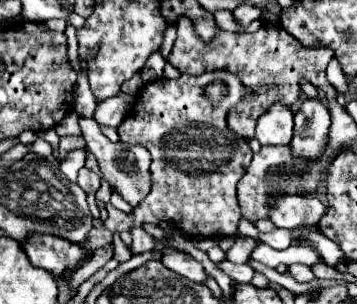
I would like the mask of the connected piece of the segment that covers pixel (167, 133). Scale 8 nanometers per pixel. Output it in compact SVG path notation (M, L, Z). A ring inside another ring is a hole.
M225 71L147 83L141 89L141 99L137 99L133 113L119 125L119 137L125 145L145 145L151 151L153 189L145 201L133 209L133 215L125 215L113 205L107 205L109 217L103 225L111 233L121 233L131 227L141 227L143 223L157 225L167 217L181 233L189 233L191 239L205 235L237 235L241 211L237 209L235 185L241 175L245 175L253 153L247 141L227 127L225 117L231 105L237 105L237 101L249 93L251 91L245 89L233 73ZM215 81L227 85L227 95L219 103L205 97L205 87Z

